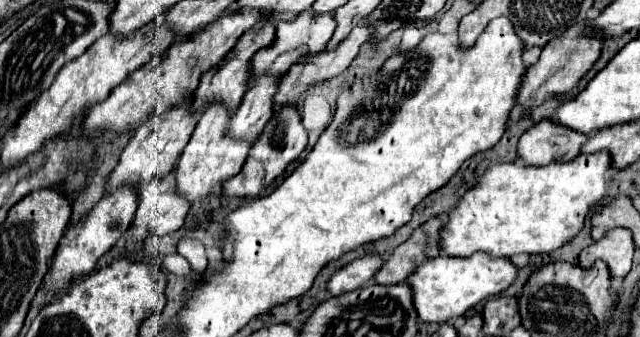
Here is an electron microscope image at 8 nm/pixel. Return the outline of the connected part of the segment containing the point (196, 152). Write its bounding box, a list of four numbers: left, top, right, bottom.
[175,105,251,203]

